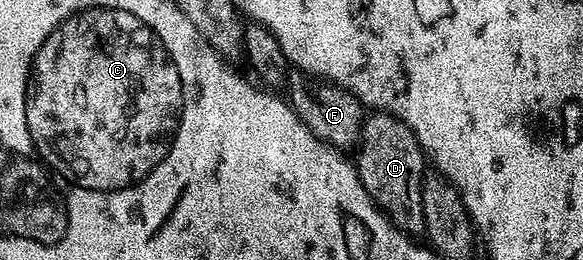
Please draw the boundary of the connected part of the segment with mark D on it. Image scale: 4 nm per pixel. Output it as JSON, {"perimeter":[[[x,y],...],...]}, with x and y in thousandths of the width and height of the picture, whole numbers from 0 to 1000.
{"perimeter":[[[638,435],[626,454],[621,550],[628,573],[607,638],[628,742],[683,885],[702,912],[726,908],[738,838],[727,812],[731,600],[714,519],[678,446]]]}

